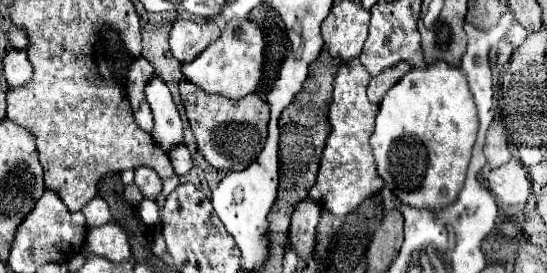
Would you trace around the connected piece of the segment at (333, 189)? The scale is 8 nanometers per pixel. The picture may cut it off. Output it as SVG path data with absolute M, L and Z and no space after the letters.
M360 59L344 61L334 79L334 97L332 97L332 105L328 113L332 131L328 135L328 141L320 159L318 179L308 193L308 197L314 203L330 211L334 217L344 217L352 213L366 197L378 193L384 187L384 181L380 179L376 171L376 163L368 147L368 137L372 133L374 117L378 111L378 105L370 103L366 95L368 81L370 81L370 75L362 67Z

